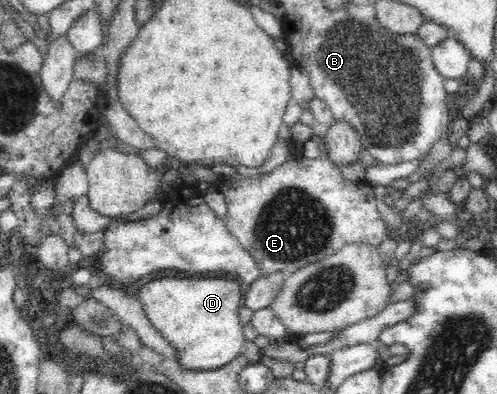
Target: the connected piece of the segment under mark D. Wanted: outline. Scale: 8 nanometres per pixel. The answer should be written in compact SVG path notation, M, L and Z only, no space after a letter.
M206 277L202 280L190 278L162 278L148 281L139 288L138 301L142 304L150 326L159 333L174 348L179 364L190 371L216 370L235 360L242 354L245 338L242 333L243 324L239 318L242 288L236 280L226 280L224 277Z

